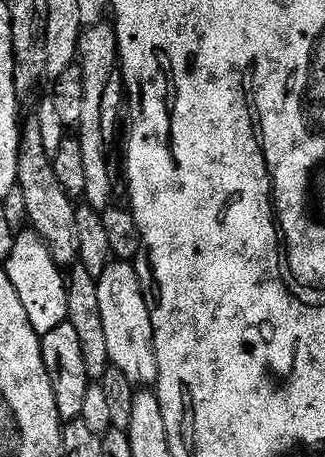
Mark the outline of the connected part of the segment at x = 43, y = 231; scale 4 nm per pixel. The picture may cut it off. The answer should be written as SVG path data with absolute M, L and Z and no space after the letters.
M38 118L22 124L19 132L19 174L18 186L25 193L25 209L30 230L39 235L48 247L53 261L59 268L70 269L76 266L79 258L79 242L77 241L76 200L61 189L57 182L57 173L53 173L51 156L45 153L45 141L41 141L41 125Z

